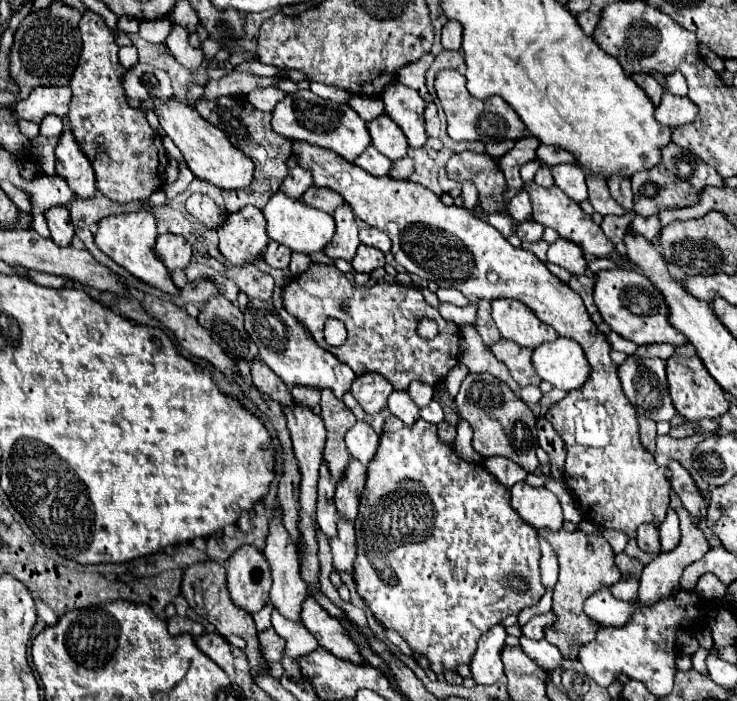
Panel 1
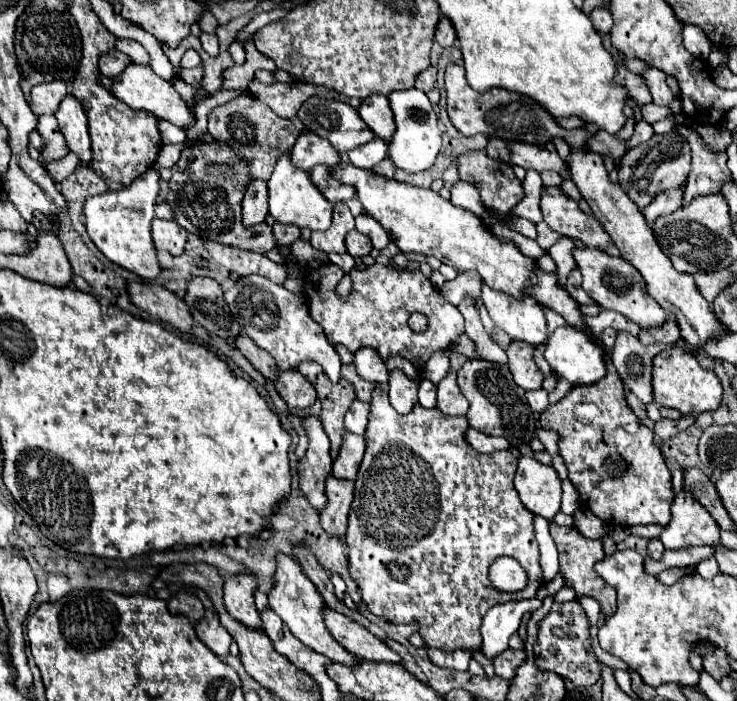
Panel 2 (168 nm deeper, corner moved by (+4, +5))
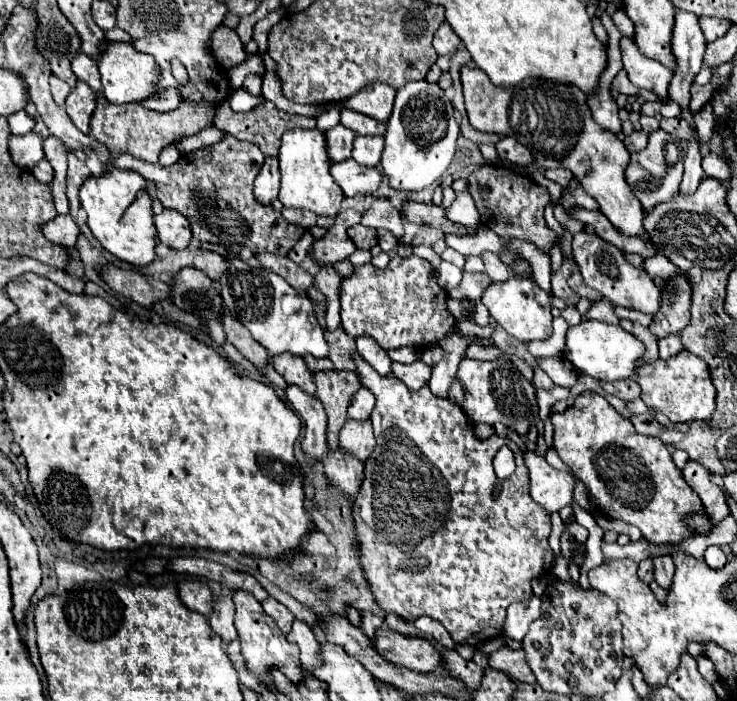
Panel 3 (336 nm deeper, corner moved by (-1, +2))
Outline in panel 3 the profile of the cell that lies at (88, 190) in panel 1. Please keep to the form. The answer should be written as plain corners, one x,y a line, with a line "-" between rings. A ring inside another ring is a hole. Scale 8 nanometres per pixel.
79,80
77,86
75,86
75,90
71,90
71,94
65,100
67,116
73,120
73,124
83,134
91,134
89,120
91,120
91,114
95,110
95,98
97,98
97,94
85,82

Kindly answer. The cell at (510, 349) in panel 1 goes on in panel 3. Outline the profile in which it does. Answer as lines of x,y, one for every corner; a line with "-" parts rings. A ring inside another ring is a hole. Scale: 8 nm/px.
533,368
533,386
549,390
549,388
553,388
553,382
549,380
549,376
541,368

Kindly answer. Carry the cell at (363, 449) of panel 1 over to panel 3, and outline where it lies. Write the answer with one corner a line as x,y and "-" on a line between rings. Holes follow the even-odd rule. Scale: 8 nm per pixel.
359,388
359,392
353,396
351,404
349,404
349,418
351,420
369,420
371,412
373,412
373,406
375,406
375,396
367,390
367,388

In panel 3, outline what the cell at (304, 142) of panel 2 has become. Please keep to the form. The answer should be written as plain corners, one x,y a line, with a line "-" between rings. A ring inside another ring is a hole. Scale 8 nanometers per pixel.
335,126
325,134
327,142
327,156
331,162
341,162
345,158
351,158
351,146
353,146
353,132
345,126

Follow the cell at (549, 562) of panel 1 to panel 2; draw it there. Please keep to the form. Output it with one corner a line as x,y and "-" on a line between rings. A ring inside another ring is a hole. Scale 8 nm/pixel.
536,517
536,539
540,545
540,565
544,571
544,581
552,581
558,573
558,551
548,531
548,519

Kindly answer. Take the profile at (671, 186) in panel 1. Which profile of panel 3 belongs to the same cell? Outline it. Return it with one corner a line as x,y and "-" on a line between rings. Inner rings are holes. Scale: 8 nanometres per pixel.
657,130
649,136
647,148
631,156
631,162
625,170
625,178
627,178
627,184
631,186
633,194
641,200
645,212
653,210
657,204
661,204
665,200
671,200
677,194
679,182
683,176
683,158
685,158
687,148
689,148
687,142
677,140
675,136
669,136
663,130

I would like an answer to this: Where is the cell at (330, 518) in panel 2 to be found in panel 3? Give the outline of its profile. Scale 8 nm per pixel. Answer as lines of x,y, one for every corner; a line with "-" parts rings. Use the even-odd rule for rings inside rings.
335,450
323,458
323,466
331,486
337,488
347,500
353,502
357,496
357,488
361,486
363,462
357,460
355,456
343,454
341,450

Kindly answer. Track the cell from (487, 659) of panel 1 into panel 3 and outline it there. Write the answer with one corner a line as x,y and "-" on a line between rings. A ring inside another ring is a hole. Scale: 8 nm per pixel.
531,598
525,602
511,604
507,608
507,618
503,624
503,632
507,638
521,642
525,638
525,632
529,632
529,624
541,616
541,600

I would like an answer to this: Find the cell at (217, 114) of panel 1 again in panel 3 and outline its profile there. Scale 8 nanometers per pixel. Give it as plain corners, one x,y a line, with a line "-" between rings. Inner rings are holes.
265,100
261,106
255,106
253,110
241,112
241,114
233,112
233,110
229,108
229,104
219,104
213,124
215,124
219,130
223,130
223,132
235,136
237,140
247,140
247,142
251,142
251,144
257,144
265,156
277,156
277,148
279,148
279,144
281,144
281,136
283,136
289,128
313,128
313,126
315,126
315,118
305,118
305,116
281,112
273,102

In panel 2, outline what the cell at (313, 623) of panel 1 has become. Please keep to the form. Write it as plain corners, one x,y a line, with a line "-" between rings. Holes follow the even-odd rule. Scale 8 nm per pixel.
326,609
324,617
328,631
336,637
336,641
340,641
340,645
344,645
344,649
348,649
350,653
356,653
356,657
364,657
364,661
374,661
374,663
378,661
402,663
402,657
396,651
392,651
382,639
372,635
360,623
348,619
346,615
334,609

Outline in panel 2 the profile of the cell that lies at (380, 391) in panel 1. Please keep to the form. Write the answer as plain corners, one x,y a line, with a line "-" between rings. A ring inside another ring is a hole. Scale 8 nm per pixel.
360,347
354,353
354,363
358,369
358,375
372,383
388,383
388,369
382,361
382,357
372,347

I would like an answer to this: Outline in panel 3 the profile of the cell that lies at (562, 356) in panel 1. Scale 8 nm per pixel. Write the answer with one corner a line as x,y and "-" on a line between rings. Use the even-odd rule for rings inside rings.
583,320
577,326
571,326
567,330
567,340
565,340
565,350
563,356
575,366
579,374
593,376
597,380
619,380
619,378
629,378
635,372
635,360
641,358
645,352
643,344
625,332
621,326
597,322
597,320

